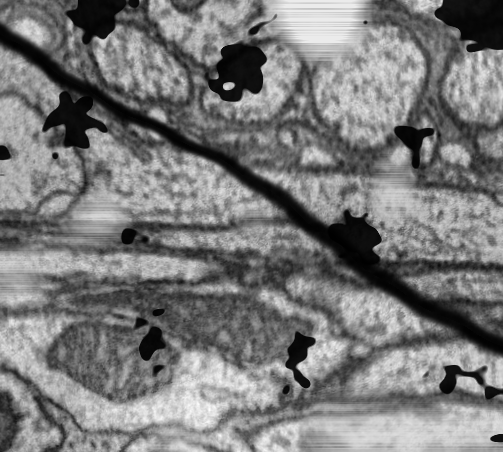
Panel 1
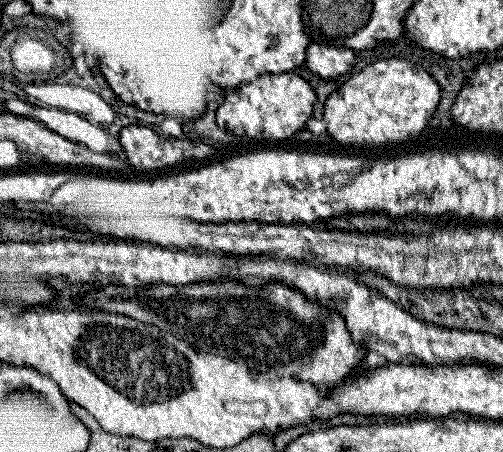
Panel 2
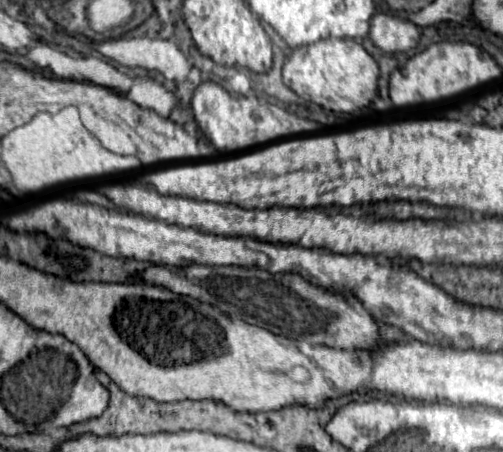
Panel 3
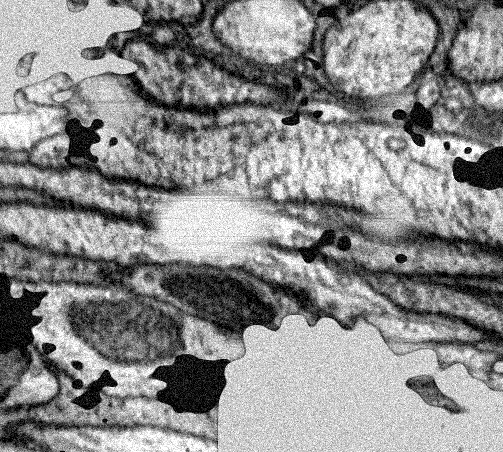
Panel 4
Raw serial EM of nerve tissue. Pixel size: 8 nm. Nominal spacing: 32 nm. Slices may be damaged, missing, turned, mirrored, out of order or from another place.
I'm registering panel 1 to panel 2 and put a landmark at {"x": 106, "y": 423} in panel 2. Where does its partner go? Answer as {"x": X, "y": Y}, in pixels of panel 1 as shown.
{"x": 85, "y": 422}

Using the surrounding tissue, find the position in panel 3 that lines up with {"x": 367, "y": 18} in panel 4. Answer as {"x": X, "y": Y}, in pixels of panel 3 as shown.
{"x": 430, "y": 62}

